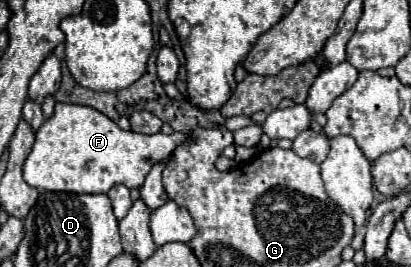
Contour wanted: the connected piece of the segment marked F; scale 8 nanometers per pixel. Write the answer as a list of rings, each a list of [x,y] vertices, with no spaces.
[[[57,102],[55,114],[47,118],[35,134],[35,146],[25,160],[23,178],[37,190],[73,194],[107,194],[113,184],[125,184],[133,190],[143,186],[153,164],[165,162],[185,140],[187,136],[183,132],[147,136],[121,130],[111,118],[91,106]]]

